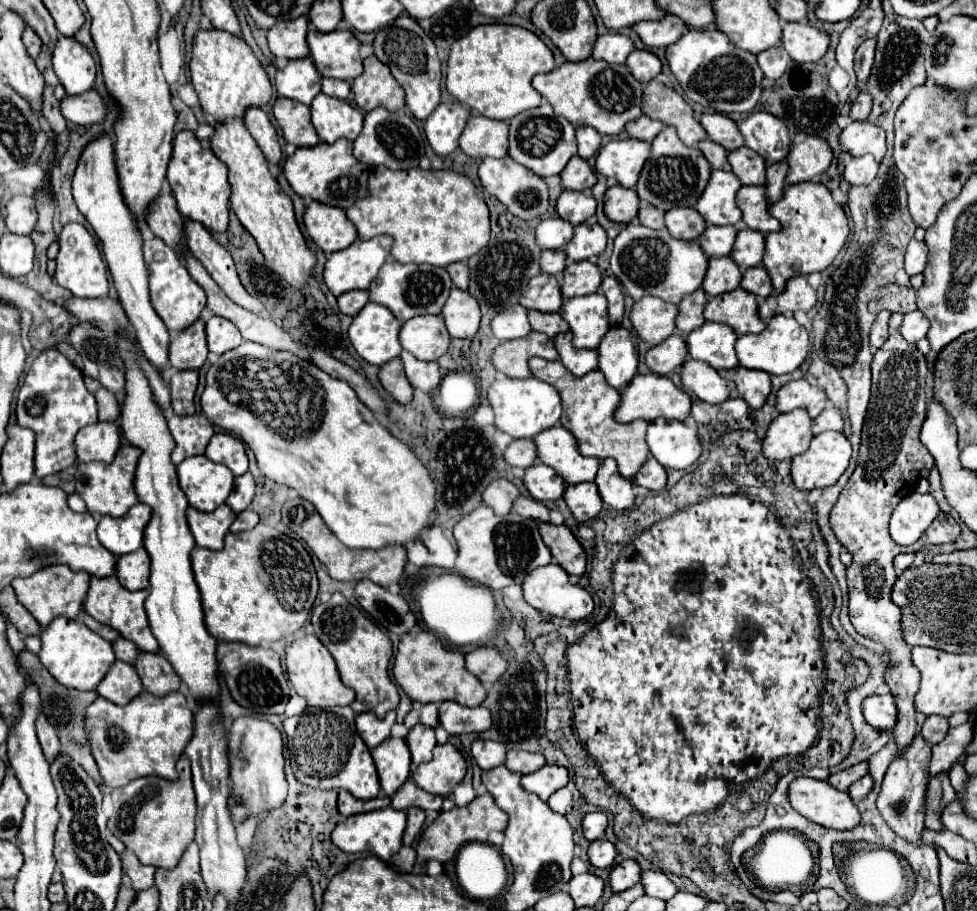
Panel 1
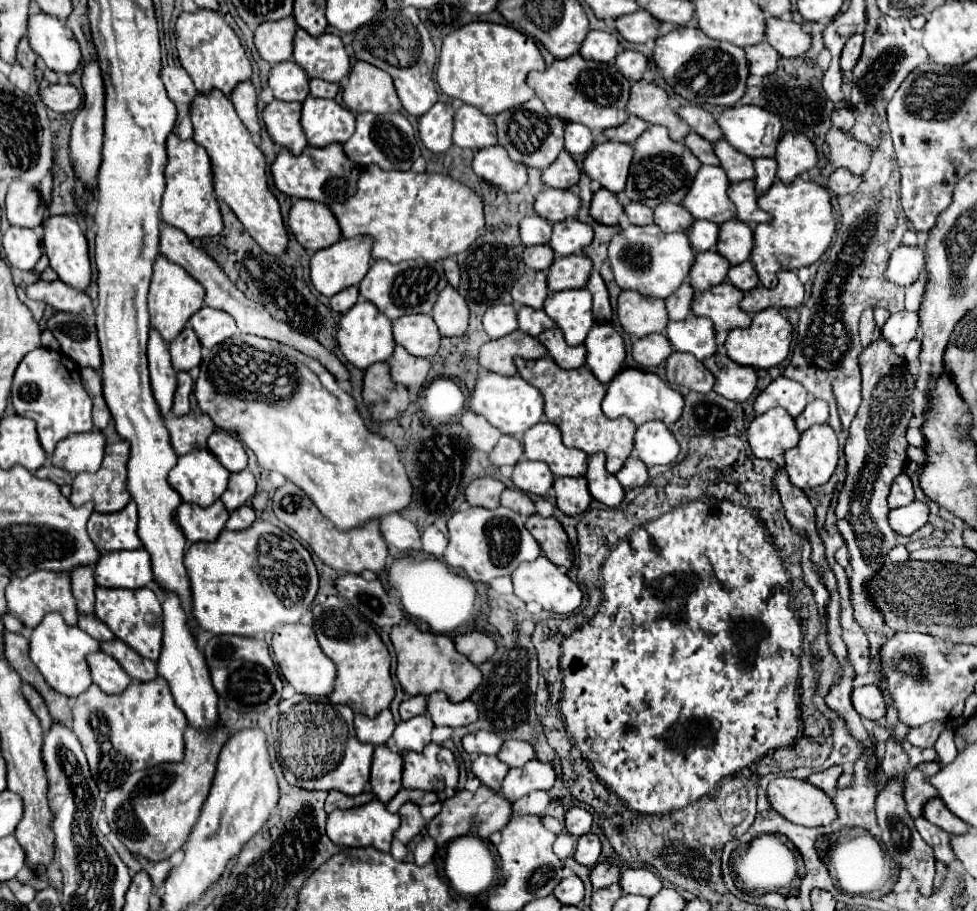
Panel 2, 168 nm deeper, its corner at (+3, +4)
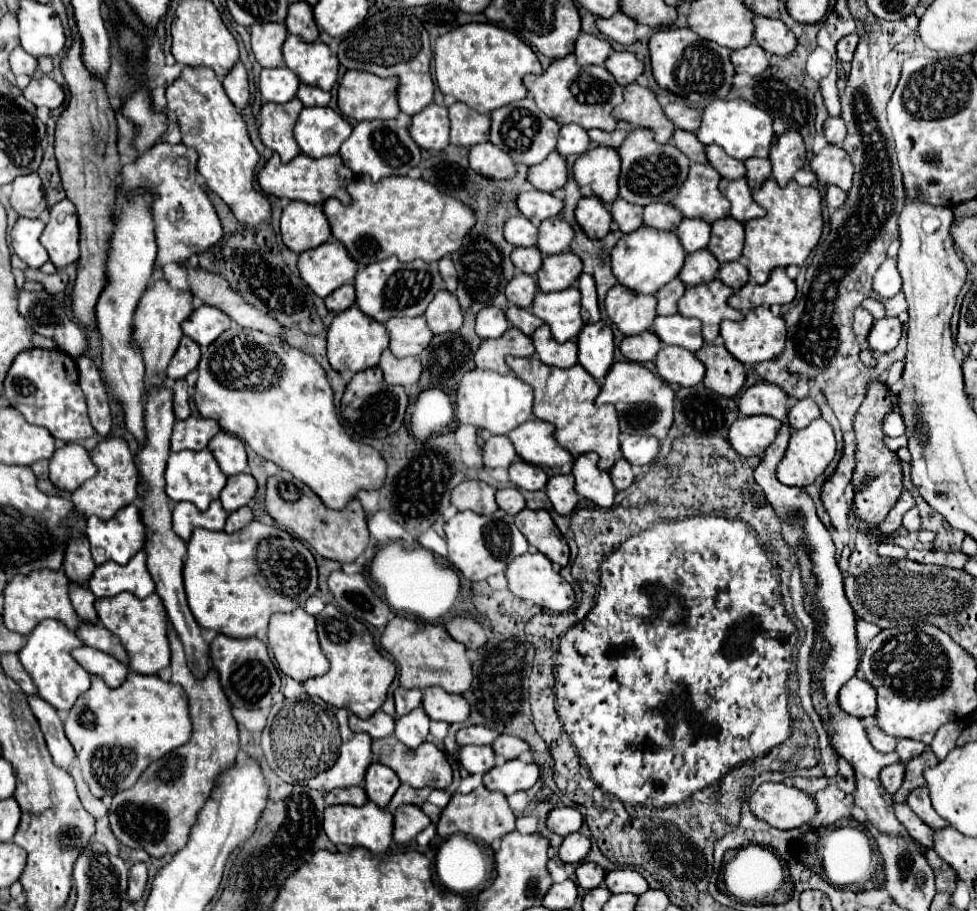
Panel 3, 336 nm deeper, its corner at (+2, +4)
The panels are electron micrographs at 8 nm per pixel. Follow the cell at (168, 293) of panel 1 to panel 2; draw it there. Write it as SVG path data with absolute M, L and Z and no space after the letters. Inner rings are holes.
M159 255L153 263L153 279L151 279L149 297L147 297L151 327L157 329L167 343L171 343L185 329L189 317L201 309L203 295L205 291L195 279L189 279L189 275L181 271L181 267L177 267L175 263L167 263L165 257Z

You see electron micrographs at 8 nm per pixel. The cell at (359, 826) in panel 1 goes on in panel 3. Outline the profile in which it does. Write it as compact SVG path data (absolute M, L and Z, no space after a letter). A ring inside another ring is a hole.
M366 803L362 807L354 805L334 805L326 807L324 811L324 831L328 839L340 847L340 849L352 849L356 845L370 849L374 855L382 855L388 851L392 843L392 831L394 831L394 817L392 813L376 807L376 803Z

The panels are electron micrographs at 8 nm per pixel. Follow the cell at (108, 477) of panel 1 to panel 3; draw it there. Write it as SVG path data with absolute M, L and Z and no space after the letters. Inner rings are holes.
M110 437L100 441L92 451L90 457L94 461L94 465L98 467L96 477L92 477L90 481L82 483L76 491L72 491L74 495L70 495L70 499L74 501L74 509L78 513L84 513L86 517L100 517L100 519L110 519L114 517L114 513L126 505L130 505L136 497L138 497L138 479L140 479L140 471L134 463L134 455L130 451L130 445L126 439L120 437Z

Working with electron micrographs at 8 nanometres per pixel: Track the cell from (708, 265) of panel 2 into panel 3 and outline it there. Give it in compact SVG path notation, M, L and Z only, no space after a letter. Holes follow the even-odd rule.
M702 249L702 251L696 251L694 255L686 257L684 269L680 271L678 277L688 287L694 287L698 283L710 283L718 275L718 269L720 269L718 259L714 255L710 255L708 249Z

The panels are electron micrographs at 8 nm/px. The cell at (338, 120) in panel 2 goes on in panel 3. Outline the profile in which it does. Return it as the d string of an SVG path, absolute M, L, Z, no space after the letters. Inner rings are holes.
M304 107L294 127L302 153L314 159L338 153L350 133L352 125L330 107Z

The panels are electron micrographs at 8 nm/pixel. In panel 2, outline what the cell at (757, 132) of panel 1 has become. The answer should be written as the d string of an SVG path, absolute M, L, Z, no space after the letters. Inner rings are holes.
M757 105L727 107L717 125L723 131L723 139L751 159L773 157L781 139L781 121L777 115Z

